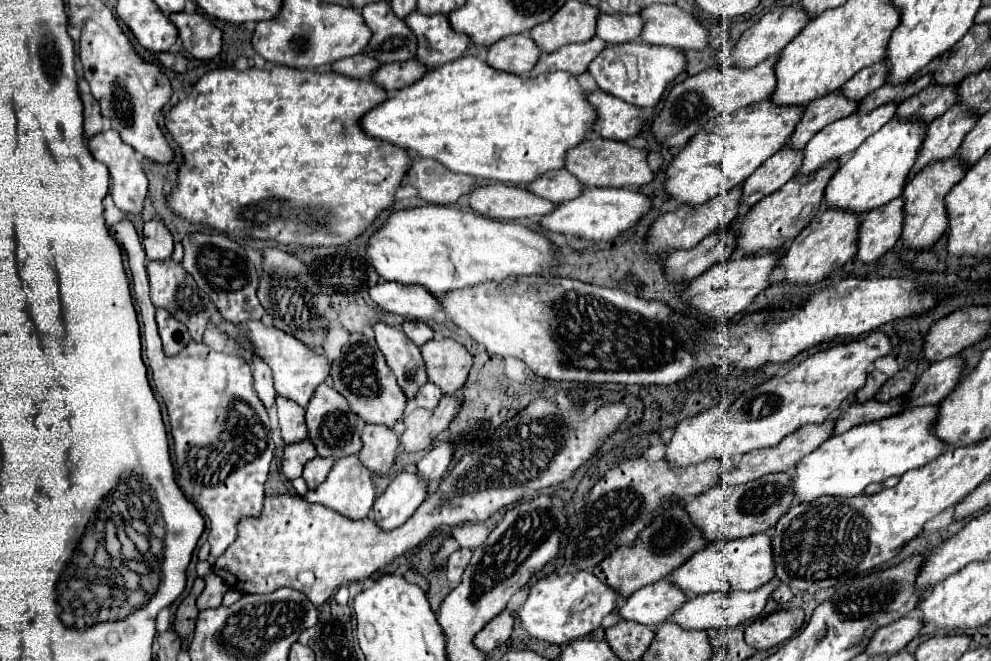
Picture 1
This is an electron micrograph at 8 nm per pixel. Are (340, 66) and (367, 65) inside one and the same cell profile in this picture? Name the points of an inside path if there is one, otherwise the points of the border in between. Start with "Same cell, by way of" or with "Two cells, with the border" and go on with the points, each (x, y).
Same cell, by way of (350, 71)

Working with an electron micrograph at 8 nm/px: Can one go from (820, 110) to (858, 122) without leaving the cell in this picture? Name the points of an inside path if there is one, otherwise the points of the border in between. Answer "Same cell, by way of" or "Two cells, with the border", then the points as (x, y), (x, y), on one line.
Two cells, with the border (803, 149), (823, 127), (857, 112)

